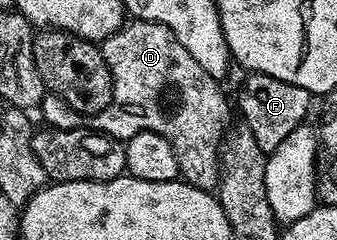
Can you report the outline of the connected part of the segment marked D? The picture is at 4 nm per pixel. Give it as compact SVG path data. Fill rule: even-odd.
M135 18L124 23L107 41L113 46L113 50L119 50L119 64L129 64L129 84L121 84L121 88L117 88L117 106L113 109L114 114L129 112L129 134L161 134L161 138L165 138L175 147L179 176L182 179L198 188L218 189L219 150L223 143L223 133L229 127L227 100L219 89L220 81L205 74L205 70L201 70L201 66L193 62L193 54L189 54L189 50L185 50L185 46L177 42L175 35L164 24Z

